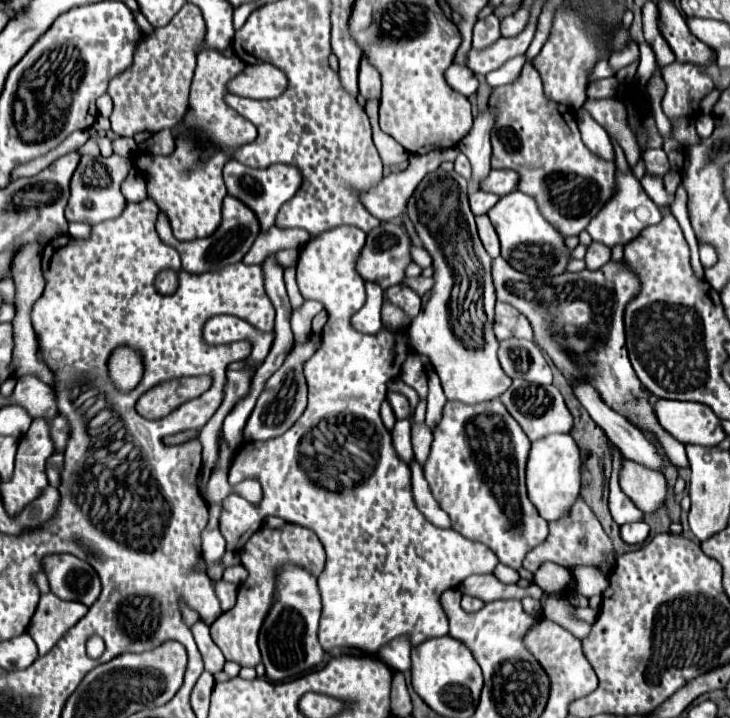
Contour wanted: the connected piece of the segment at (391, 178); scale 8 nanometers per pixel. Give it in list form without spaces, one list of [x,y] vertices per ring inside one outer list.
[[[459,147],[450,148],[436,148],[435,151],[427,153],[425,155],[410,154],[409,155],[409,167],[405,171],[397,171],[397,173],[385,173],[381,177],[379,183],[375,183],[369,191],[363,191],[361,193],[361,203],[365,205],[365,209],[375,215],[379,221],[391,221],[391,219],[397,219],[405,213],[405,207],[407,207],[407,199],[411,199],[413,195],[413,189],[417,189],[417,185],[421,183],[421,179],[435,171],[437,167],[443,163],[443,161],[454,162],[459,153]]]

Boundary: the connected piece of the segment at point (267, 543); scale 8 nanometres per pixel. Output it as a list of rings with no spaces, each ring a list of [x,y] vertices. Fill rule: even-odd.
[[[289,523],[281,529],[261,527],[241,549],[241,563],[249,571],[249,577],[245,579],[245,583],[239,585],[235,607],[231,611],[225,611],[211,625],[211,637],[227,661],[235,661],[241,667],[257,667],[261,663],[257,639],[259,639],[261,623],[265,621],[269,607],[273,607],[279,567],[295,565],[305,571],[311,571],[313,577],[319,577],[325,567],[325,549],[317,539],[317,535],[305,527],[289,525]]]

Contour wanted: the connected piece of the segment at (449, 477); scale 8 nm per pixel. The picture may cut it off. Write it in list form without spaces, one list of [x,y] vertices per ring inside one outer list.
[[[499,399],[477,405],[447,401],[443,409],[443,419],[435,429],[433,437],[435,439],[431,445],[431,453],[423,467],[425,479],[439,505],[445,507],[445,511],[449,513],[453,529],[473,541],[487,545],[493,553],[497,553],[503,565],[521,569],[525,555],[547,539],[547,521],[539,517],[537,509],[527,497],[525,487],[525,465],[531,441],[521,431],[521,427],[517,427],[515,419],[509,415],[509,411],[505,411]]]

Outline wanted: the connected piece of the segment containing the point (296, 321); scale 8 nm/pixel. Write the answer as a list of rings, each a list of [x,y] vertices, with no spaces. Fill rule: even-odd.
[[[305,300],[299,309],[293,311],[290,324],[295,342],[305,343],[309,339],[313,317],[323,308],[323,305],[318,301]]]

